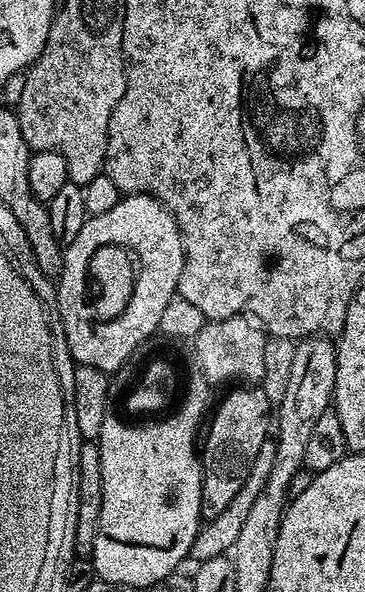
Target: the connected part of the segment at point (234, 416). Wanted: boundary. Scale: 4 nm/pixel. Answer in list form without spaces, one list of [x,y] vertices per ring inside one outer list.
[[[241,385],[238,391],[225,395],[221,404],[214,406],[208,420],[209,432],[204,432],[203,446],[199,451],[201,460],[201,517],[208,521],[219,517],[231,501],[235,501],[235,493],[243,489],[243,481],[251,473],[251,465],[255,465],[255,457],[259,457],[259,449],[271,435],[271,404],[264,386]]]

